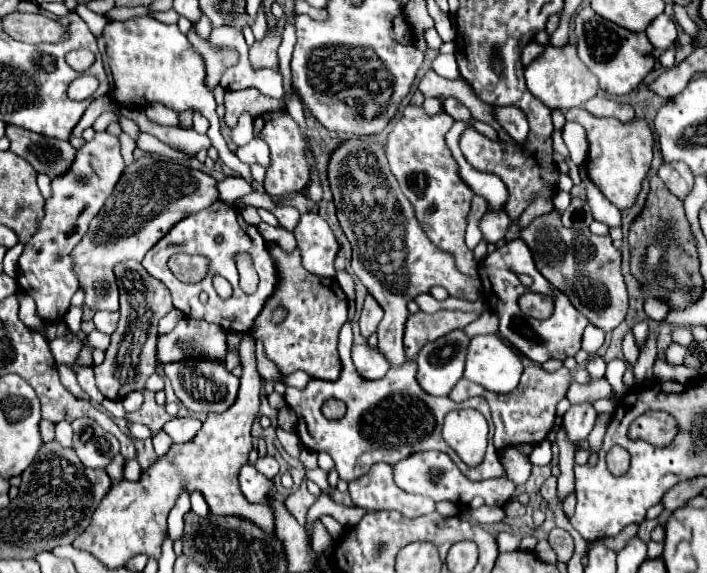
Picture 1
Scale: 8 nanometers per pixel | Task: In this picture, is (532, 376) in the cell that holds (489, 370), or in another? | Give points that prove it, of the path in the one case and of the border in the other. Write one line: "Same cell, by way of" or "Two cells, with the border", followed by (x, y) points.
Two cells, with the border (463, 377), (475, 384), (480, 384), (491, 392), (508, 394), (519, 385), (524, 368)

